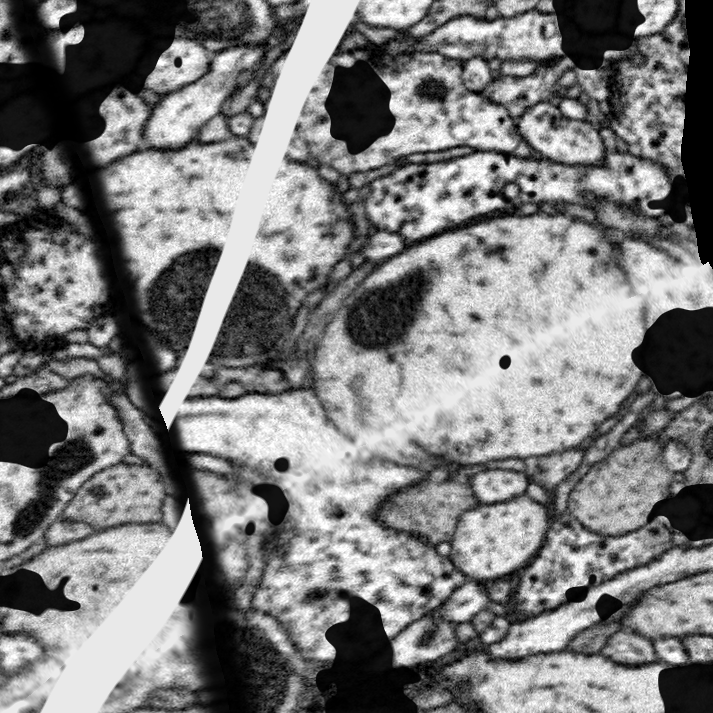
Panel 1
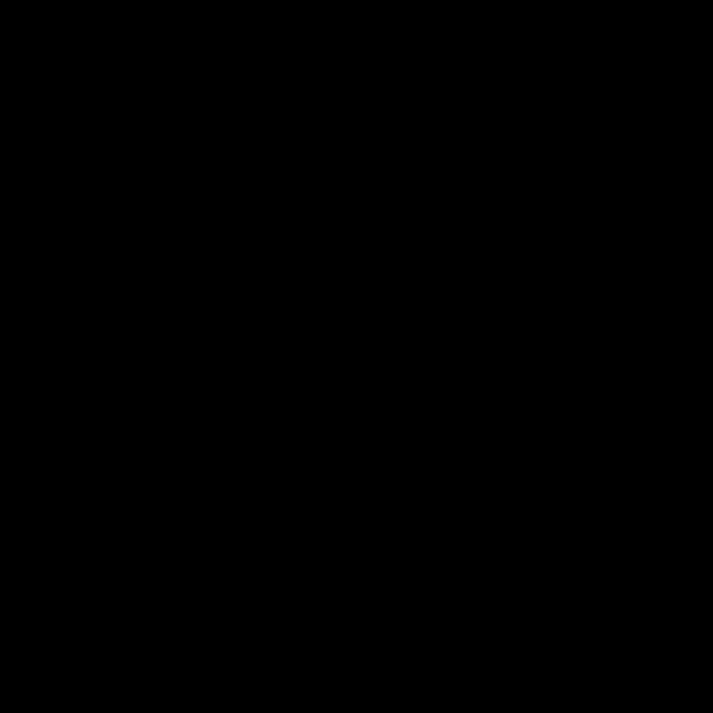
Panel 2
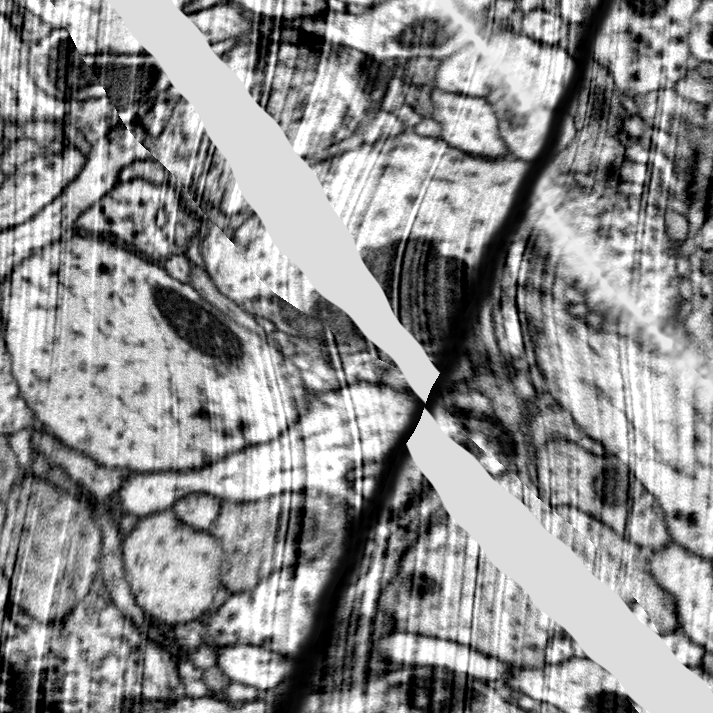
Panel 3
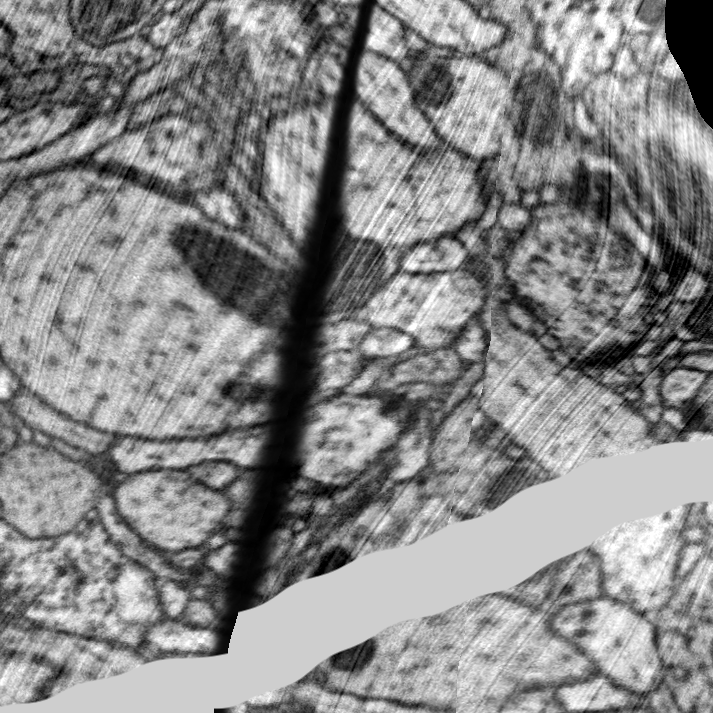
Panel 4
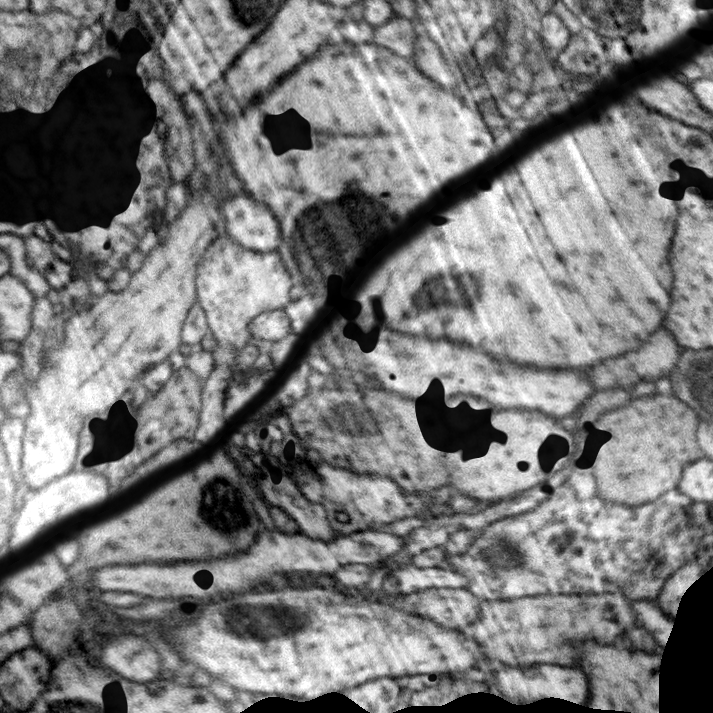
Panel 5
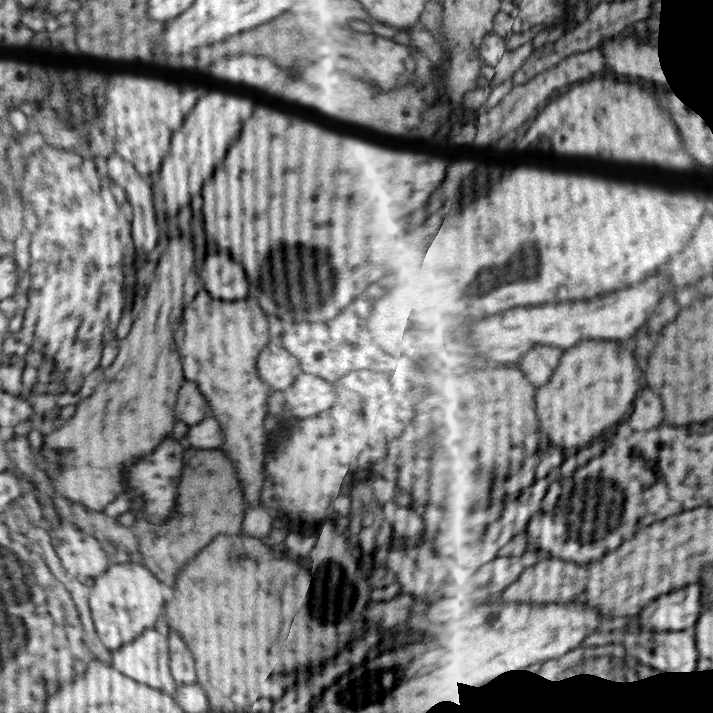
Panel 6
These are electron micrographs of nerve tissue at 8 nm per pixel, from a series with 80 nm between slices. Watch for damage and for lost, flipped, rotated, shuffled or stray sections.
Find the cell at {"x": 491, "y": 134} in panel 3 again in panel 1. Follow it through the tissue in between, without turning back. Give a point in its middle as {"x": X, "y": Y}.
{"x": 183, "y": 112}

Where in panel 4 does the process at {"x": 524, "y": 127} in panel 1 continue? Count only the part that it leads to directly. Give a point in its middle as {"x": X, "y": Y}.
{"x": 24, "y": 132}

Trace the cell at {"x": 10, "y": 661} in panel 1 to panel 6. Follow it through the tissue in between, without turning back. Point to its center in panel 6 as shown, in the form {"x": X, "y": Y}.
{"x": 149, "y": 662}

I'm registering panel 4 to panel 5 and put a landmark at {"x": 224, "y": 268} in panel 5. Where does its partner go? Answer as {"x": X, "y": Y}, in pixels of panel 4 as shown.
{"x": 447, "y": 292}

